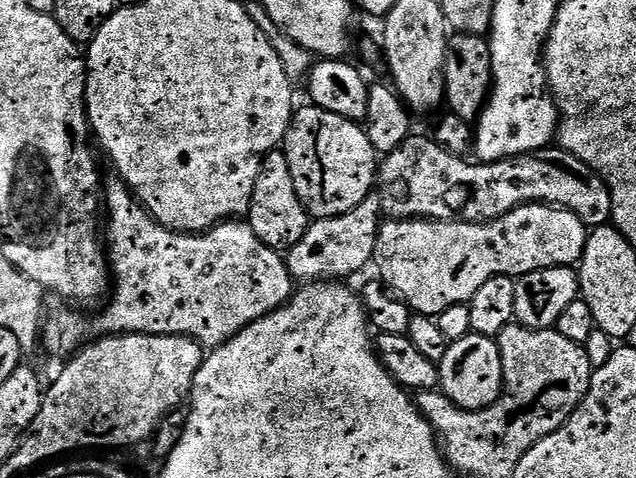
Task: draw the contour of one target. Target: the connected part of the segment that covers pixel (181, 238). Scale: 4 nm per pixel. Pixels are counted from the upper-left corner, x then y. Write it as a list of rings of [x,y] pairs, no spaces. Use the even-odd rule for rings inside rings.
[[[119,177],[105,182],[102,187],[102,203],[106,208],[106,231],[108,227],[108,243],[106,239],[106,262],[110,268],[110,298],[103,304],[104,312],[92,323],[93,336],[107,337],[109,335],[185,335],[196,340],[208,349],[220,347],[230,341],[242,329],[246,329],[254,321],[276,310],[288,302],[294,290],[294,280],[288,271],[285,256],[281,252],[270,249],[254,233],[254,229],[246,221],[225,221],[216,224],[209,231],[189,233],[187,231],[171,231],[163,227],[154,216],[144,208],[143,203],[136,198],[131,187]]]

